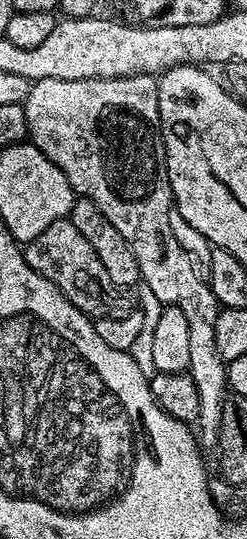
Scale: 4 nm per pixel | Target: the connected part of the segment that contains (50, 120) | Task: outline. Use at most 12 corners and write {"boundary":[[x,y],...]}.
{"boundary":[[36,79],[27,134],[189,324],[197,438],[227,369],[207,280],[173,237],[160,80]]}

